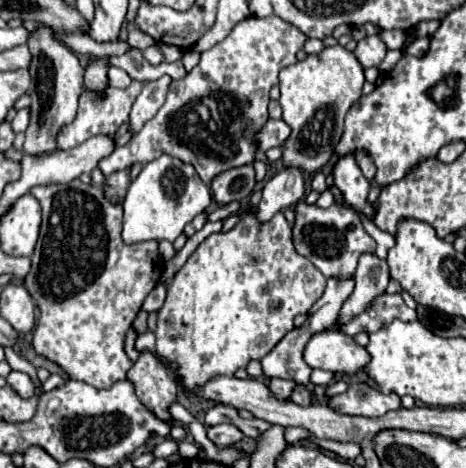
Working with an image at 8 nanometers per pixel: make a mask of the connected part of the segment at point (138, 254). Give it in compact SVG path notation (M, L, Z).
M70 181L70 183L48 183L48 185L38 185L30 191L42 205L42 227L40 227L40 239L36 243L36 249L32 253L32 269L30 273L24 277L24 285L30 293L30 297L34 299L36 307L38 307L38 321L34 327L34 349L38 355L46 357L48 361L60 365L70 379L78 379L84 381L96 389L108 389L114 381L126 379L126 371L132 367L132 361L128 359L126 351L124 351L124 335L126 331L132 327L134 317L138 315L142 301L146 299L146 295L156 287L158 277L164 269L164 261L158 255L158 241L144 241L144 243L134 243L134 245L126 245L120 237L120 219L122 219L122 203L112 203L102 187L92 187L86 185L82 181Z

